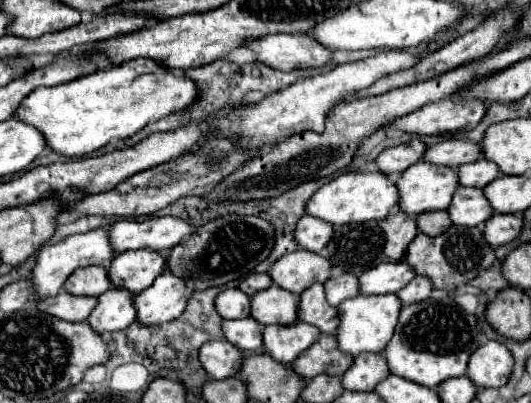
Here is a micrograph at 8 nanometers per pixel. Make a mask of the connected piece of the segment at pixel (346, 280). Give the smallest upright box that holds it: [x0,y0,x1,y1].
[323,273,359,307]

